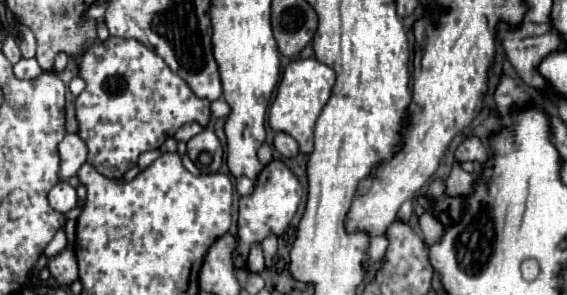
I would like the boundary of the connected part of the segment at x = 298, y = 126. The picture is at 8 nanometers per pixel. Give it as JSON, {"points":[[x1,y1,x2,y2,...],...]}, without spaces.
{"points":[[316,57,290,61,282,73,282,81,278,85,274,103,270,105,268,125,272,129,278,129,278,131,292,135,298,141,302,153,312,153,312,149,314,149,314,125,316,125,318,115,322,113,322,107,330,99,330,91,334,87,334,81,336,81,334,69,328,67,326,63,320,63]]}

